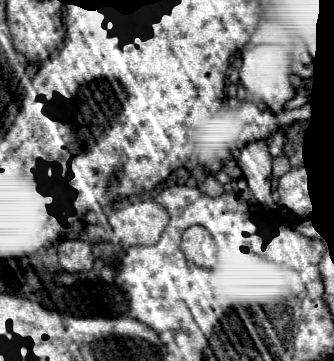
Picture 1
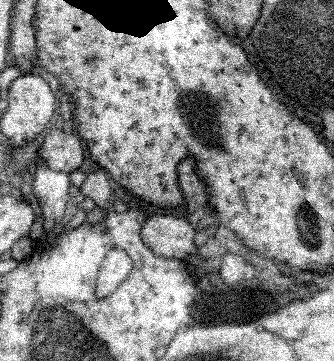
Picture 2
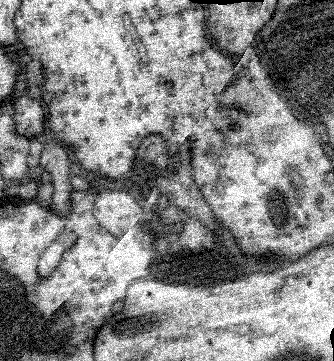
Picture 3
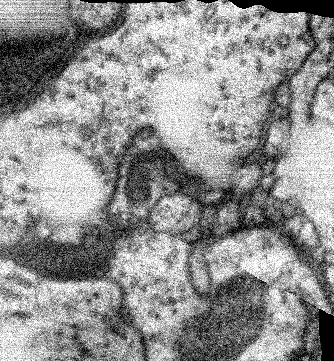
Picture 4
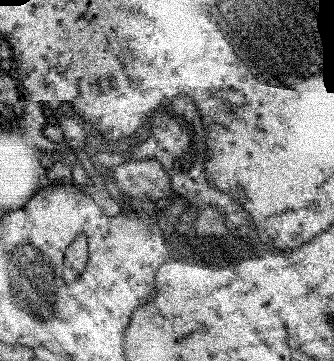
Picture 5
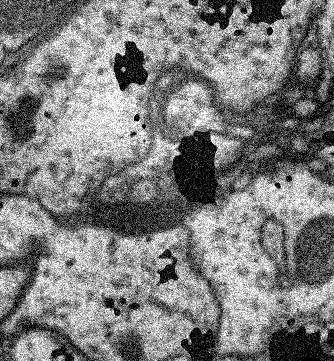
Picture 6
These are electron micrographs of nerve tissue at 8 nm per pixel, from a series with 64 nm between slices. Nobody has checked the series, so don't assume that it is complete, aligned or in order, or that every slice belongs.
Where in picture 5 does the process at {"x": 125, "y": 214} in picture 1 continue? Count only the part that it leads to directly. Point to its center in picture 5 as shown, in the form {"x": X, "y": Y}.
{"x": 145, "y": 179}

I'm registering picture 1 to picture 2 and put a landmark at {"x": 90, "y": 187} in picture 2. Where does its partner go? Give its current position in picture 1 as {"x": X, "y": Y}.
{"x": 216, "y": 164}

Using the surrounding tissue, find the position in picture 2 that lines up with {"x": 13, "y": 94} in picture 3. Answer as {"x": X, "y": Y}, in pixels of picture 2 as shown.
{"x": 46, "y": 130}

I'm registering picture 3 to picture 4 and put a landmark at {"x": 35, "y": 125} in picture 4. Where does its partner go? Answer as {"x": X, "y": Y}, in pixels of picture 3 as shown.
{"x": 285, "y": 131}

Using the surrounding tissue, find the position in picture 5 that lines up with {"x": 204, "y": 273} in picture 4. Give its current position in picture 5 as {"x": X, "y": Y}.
{"x": 74, "y": 248}

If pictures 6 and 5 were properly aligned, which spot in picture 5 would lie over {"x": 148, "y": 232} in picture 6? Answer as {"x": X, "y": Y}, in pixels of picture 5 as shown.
{"x": 199, "y": 265}

